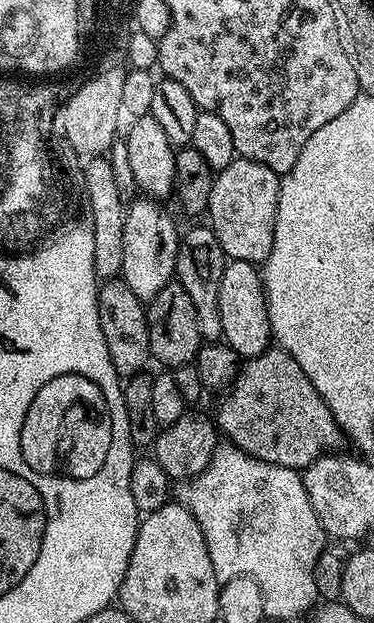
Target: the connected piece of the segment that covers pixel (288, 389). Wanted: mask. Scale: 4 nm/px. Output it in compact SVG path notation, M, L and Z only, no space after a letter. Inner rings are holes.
M268 347L261 355L246 358L239 374L220 397L223 398L220 399L215 413L213 412L218 432L230 444L265 463L304 471L317 458L323 454L334 454L340 448L338 445L344 444L343 429L335 421L333 411L329 411L327 401L321 399L317 387L309 383L309 375L301 371L301 363L297 363L293 355L278 347Z

